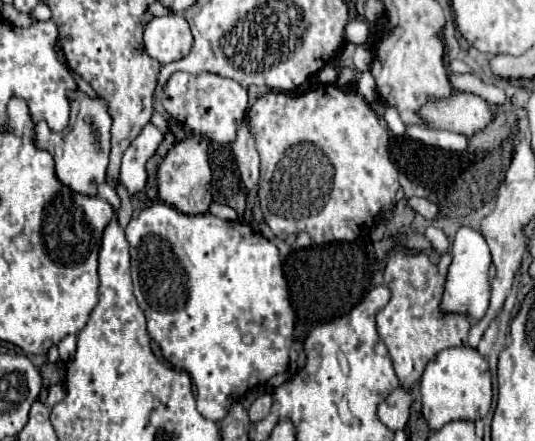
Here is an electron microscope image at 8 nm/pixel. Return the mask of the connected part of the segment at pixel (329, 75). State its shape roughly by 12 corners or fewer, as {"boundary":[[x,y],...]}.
{"boundary":[[329,63],[319,71],[321,83],[335,83],[339,69]]}

